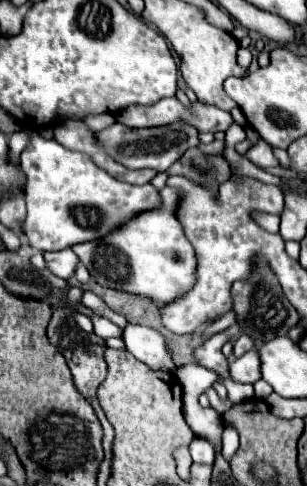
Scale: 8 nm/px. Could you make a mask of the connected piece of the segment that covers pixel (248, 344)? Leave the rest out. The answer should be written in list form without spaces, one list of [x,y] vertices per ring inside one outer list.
[[[240,334],[240,338],[234,342],[234,356],[242,356],[244,352],[252,350],[254,348],[254,338],[248,336],[248,334]]]

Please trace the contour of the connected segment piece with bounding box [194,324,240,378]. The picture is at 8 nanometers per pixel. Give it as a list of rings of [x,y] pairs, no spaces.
[[[236,324],[236,326],[226,328],[224,332],[218,332],[218,334],[210,336],[210,338],[208,338],[200,348],[196,348],[196,352],[194,352],[198,364],[202,364],[202,366],[206,366],[206,368],[210,368],[210,370],[214,370],[214,372],[218,372],[220,376],[226,378],[226,376],[228,376],[228,360],[226,360],[226,356],[222,356],[220,348],[222,348],[228,340],[232,340],[234,336],[238,336],[238,334],[240,334],[240,326]]]

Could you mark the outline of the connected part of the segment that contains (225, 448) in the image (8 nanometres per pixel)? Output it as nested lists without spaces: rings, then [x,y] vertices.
[[[222,418],[222,426],[224,426],[224,430],[222,430],[222,454],[226,460],[230,460],[238,448],[238,434],[231,425],[226,424],[224,418]]]

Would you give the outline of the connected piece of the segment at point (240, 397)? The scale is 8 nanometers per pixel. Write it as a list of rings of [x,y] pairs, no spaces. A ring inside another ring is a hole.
[[[230,377],[223,380],[227,389],[228,398],[235,404],[254,396],[254,388],[251,384],[242,384],[233,381]]]

